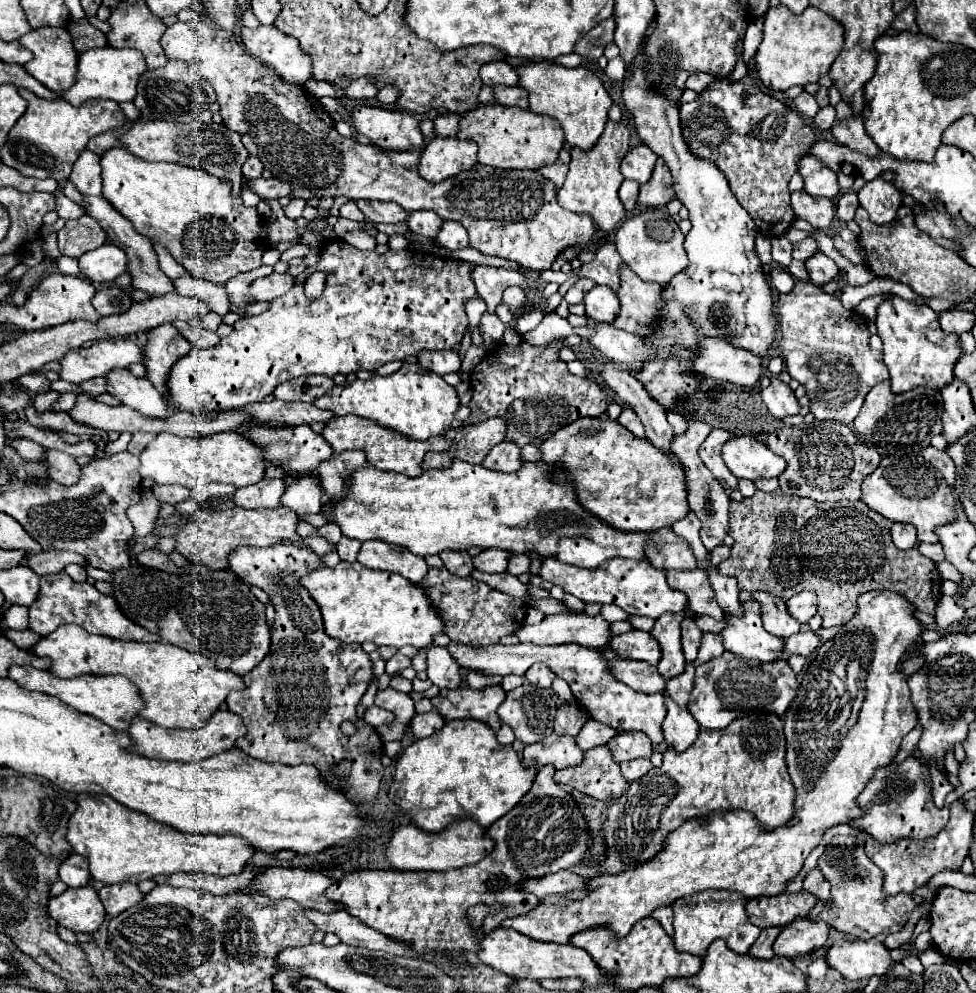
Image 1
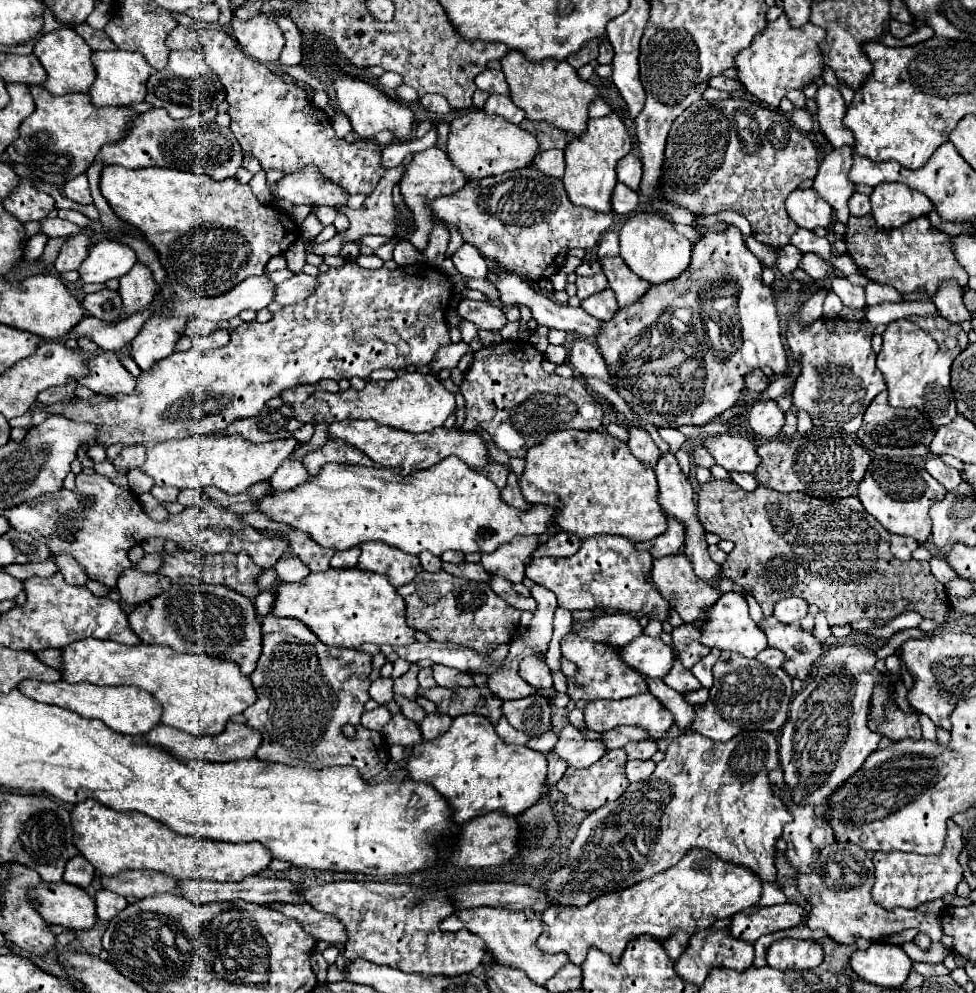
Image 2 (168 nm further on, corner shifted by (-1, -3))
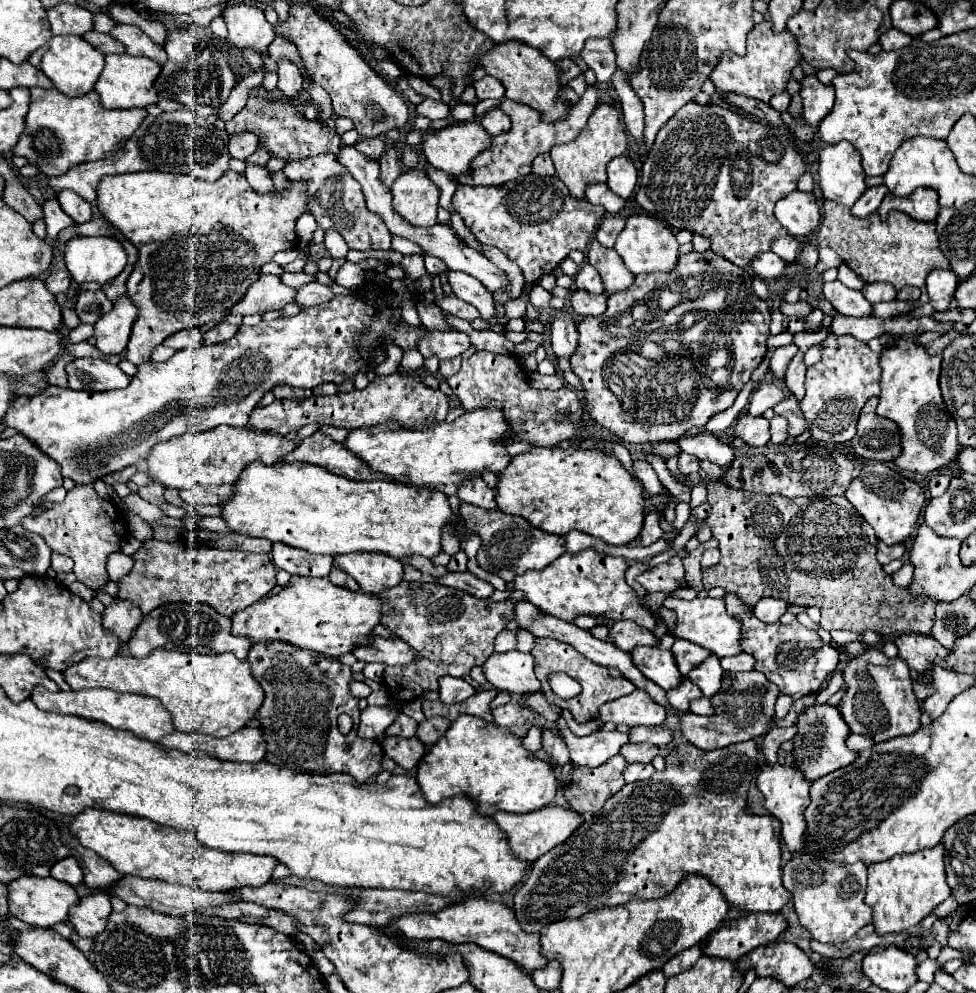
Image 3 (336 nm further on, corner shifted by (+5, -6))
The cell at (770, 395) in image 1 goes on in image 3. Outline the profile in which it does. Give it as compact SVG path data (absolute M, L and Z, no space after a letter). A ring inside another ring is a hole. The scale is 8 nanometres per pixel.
M743 414L735 424L735 434L745 440L747 446L767 446L769 442L769 420L763 416Z

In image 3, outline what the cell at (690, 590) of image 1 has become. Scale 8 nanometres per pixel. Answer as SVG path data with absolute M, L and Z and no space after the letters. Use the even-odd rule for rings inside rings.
M673 556L669 562L663 562L657 568L637 576L637 582L647 592L675 592L681 588L683 578L685 578L683 562L679 556Z

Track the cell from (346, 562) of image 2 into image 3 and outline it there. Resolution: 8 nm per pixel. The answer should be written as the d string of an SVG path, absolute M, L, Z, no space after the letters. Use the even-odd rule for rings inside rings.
M337 566L331 568L329 580L331 580L333 584L337 584L337 586L343 586L343 588L349 588L349 590L359 590L359 584L357 584L353 578L349 578L347 572L341 572Z

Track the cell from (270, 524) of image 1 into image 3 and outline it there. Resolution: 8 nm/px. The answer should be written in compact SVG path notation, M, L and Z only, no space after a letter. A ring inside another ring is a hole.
M91 484L75 486L59 504L37 506L33 514L21 520L21 526L25 526L29 532L39 534L53 552L73 558L77 580L91 590L103 588L109 582L109 574L105 568L107 556L119 552L125 536L125 522L119 516L119 508L101 498Z

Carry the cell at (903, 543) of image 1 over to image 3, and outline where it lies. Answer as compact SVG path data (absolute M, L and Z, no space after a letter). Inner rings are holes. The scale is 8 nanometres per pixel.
M879 542L877 548L879 548L879 550L877 550L877 560L879 560L881 564L889 564L891 560L901 558L901 556L905 554L905 544L893 544L893 546L887 546L887 544Z

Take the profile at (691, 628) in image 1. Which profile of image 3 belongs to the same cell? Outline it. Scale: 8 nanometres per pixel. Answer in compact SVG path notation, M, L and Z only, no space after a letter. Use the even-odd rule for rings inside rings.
M677 638L673 648L671 648L673 656L675 656L675 662L677 662L677 668L683 676L687 676L695 666L699 666L705 658L711 656L709 650L697 646L697 644L691 644L689 640L681 640Z

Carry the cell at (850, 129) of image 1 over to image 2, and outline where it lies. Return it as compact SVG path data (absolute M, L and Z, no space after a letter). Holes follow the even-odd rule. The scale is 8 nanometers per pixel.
M823 85L819 87L815 101L817 101L817 123L823 135L829 139L829 143L833 147L853 145L853 135L843 125L843 115L847 107L839 89L831 85Z

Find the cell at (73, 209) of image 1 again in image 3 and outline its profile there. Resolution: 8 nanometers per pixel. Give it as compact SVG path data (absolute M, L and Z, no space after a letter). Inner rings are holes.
M55 198L45 200L45 204L43 204L43 214L45 214L45 224L47 224L47 236L49 236L49 238L55 238L63 228L75 224L73 218L67 216L67 214L61 210L61 206L59 206L59 202L57 202Z

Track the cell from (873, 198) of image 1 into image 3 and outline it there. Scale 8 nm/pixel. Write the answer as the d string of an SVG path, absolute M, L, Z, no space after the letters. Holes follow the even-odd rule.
M927 188L913 192L913 196L905 196L905 198L897 198L889 192L889 196L883 198L877 214L881 220L887 220L889 212L897 210L903 212L915 220L935 220L937 212L939 212L939 204L937 204L937 192L929 192Z

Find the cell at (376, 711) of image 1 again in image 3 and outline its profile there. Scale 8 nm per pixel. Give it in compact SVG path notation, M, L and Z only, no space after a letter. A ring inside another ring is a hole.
M367 706L361 712L361 724L359 724L359 736L375 740L381 732L387 730L387 726L397 718L397 710L391 710L387 706Z

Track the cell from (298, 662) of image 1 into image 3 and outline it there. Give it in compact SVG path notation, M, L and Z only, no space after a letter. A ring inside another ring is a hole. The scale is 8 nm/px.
M281 640L253 644L247 658L253 678L265 692L265 700L255 718L267 742L265 760L269 764L313 774L343 772L351 774L357 782L367 782L381 770L381 744L357 736L359 698L349 690L353 682L349 666ZM341 712L353 718L353 730L347 736L337 730L337 716Z

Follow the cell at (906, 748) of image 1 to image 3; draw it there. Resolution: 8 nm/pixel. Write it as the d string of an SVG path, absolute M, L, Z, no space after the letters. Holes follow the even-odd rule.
M871 648L843 666L843 678L849 690L841 698L839 708L853 734L861 734L873 742L885 742L919 730L921 710L911 686L909 666L901 658L887 658L883 652Z

